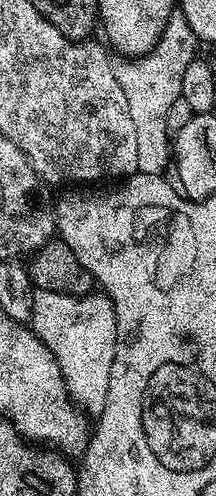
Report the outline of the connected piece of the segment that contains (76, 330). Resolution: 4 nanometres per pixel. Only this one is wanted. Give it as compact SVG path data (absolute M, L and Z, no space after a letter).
M36 290L30 300L31 314L29 326L35 336L55 354L55 360L62 371L69 370L84 364L84 360L91 356L93 361L103 361L107 352L109 337L116 335L115 307L106 294L98 293L68 293L65 291Z

